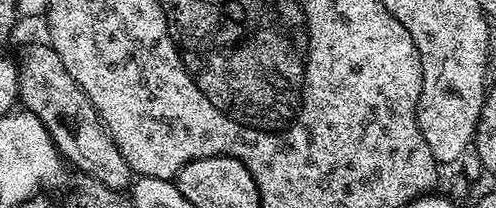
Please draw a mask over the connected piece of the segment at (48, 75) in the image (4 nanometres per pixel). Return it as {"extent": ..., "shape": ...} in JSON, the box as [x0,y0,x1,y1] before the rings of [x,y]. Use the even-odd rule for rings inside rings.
{"extent":[18,42,133,192],"shape":[[[46,42],[39,43],[24,53],[23,63],[21,59],[18,68],[19,103],[29,113],[38,117],[41,125],[45,125],[45,129],[55,143],[55,148],[59,150],[60,156],[70,166],[72,163],[77,170],[85,171],[83,173],[88,178],[94,179],[96,183],[105,185],[111,191],[126,192],[133,182],[133,172],[129,169],[125,157],[121,157],[121,149],[117,149],[113,137],[107,132],[107,127],[97,113],[97,109],[93,109],[89,97],[85,97],[85,89],[81,89],[81,85],[77,85],[77,81],[73,81],[73,77],[69,77],[69,69],[65,69],[61,57],[57,57],[57,53]]]}

